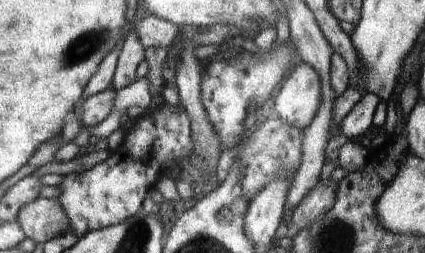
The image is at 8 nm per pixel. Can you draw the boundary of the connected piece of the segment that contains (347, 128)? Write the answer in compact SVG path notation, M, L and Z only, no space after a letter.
M365 93L365 96L353 106L341 121L341 135L349 140L366 136L368 131L373 128L373 116L375 116L375 110L381 102L382 100L376 94Z

